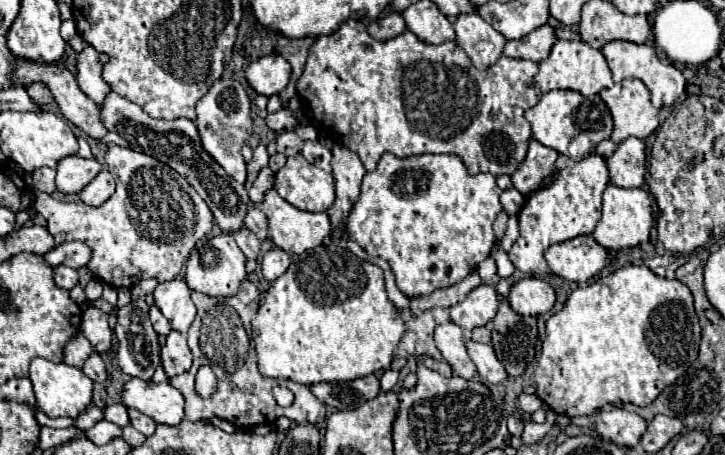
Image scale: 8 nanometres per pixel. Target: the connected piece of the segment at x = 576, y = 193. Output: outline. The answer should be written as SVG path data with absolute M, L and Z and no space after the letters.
M559 154L555 162L555 180L531 192L521 208L519 216L519 238L515 240L509 260L523 274L553 274L545 262L545 250L551 244L571 240L581 234L591 234L601 220L601 194L609 186L609 170L605 158L591 154L585 160L573 162Z

